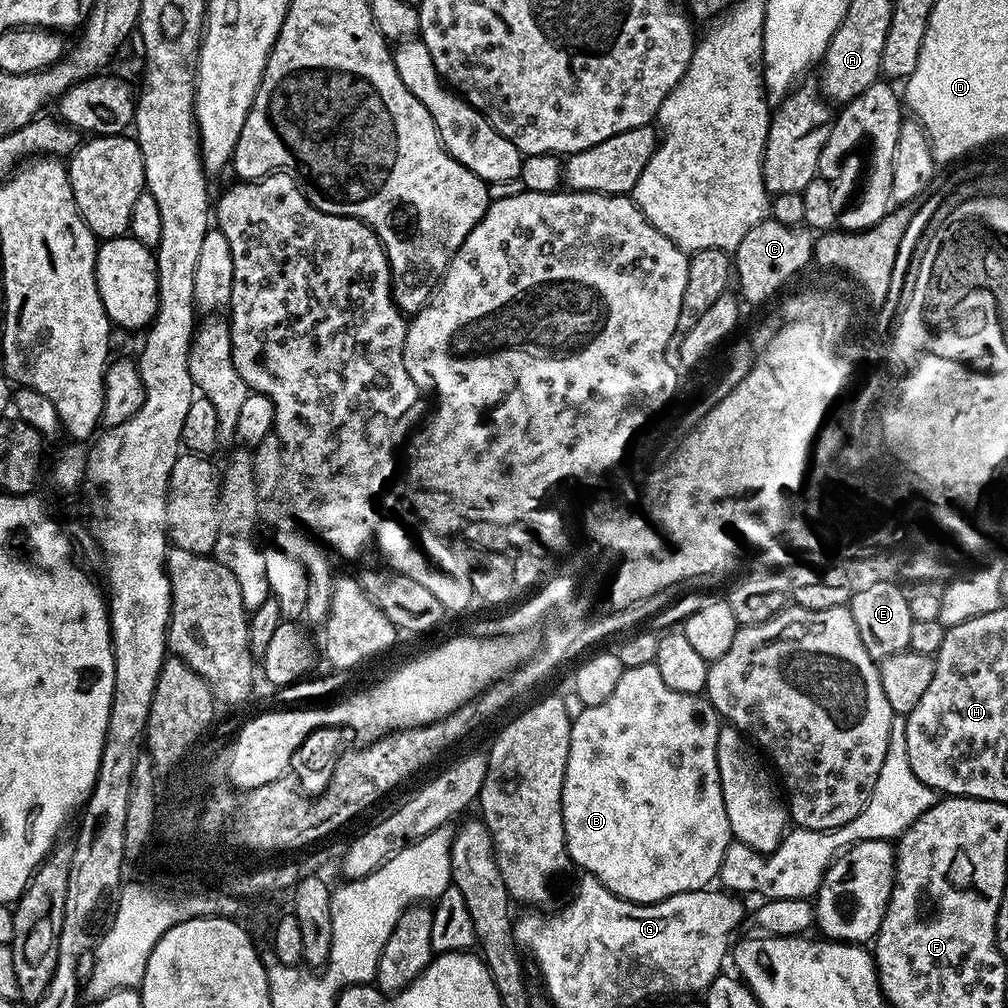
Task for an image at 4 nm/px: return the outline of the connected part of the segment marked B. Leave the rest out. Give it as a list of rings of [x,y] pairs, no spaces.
[[[651,663],[637,668],[625,668],[622,678],[618,678],[618,686],[614,686],[614,691],[610,693],[610,698],[606,698],[606,702],[598,702],[598,706],[584,706],[579,710],[581,712],[575,713],[570,730],[570,754],[566,758],[566,774],[560,799],[569,861],[584,868],[580,870],[587,875],[598,877],[615,896],[635,904],[657,904],[659,900],[665,900],[674,894],[707,889],[711,885],[708,883],[719,877],[722,858],[734,840],[726,806],[723,804],[716,757],[716,743],[722,721],[712,705],[703,695],[691,696],[685,692],[670,690],[670,686],[662,682],[662,674],[658,674],[655,663]]]

